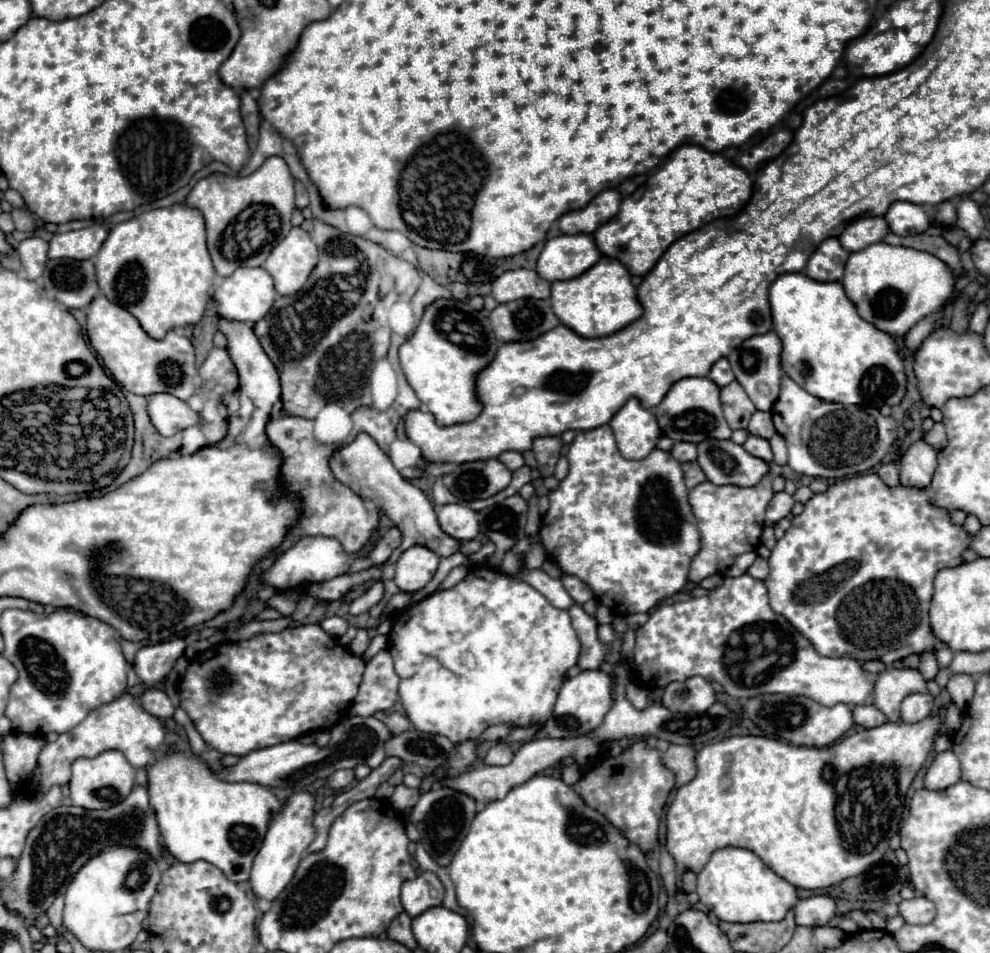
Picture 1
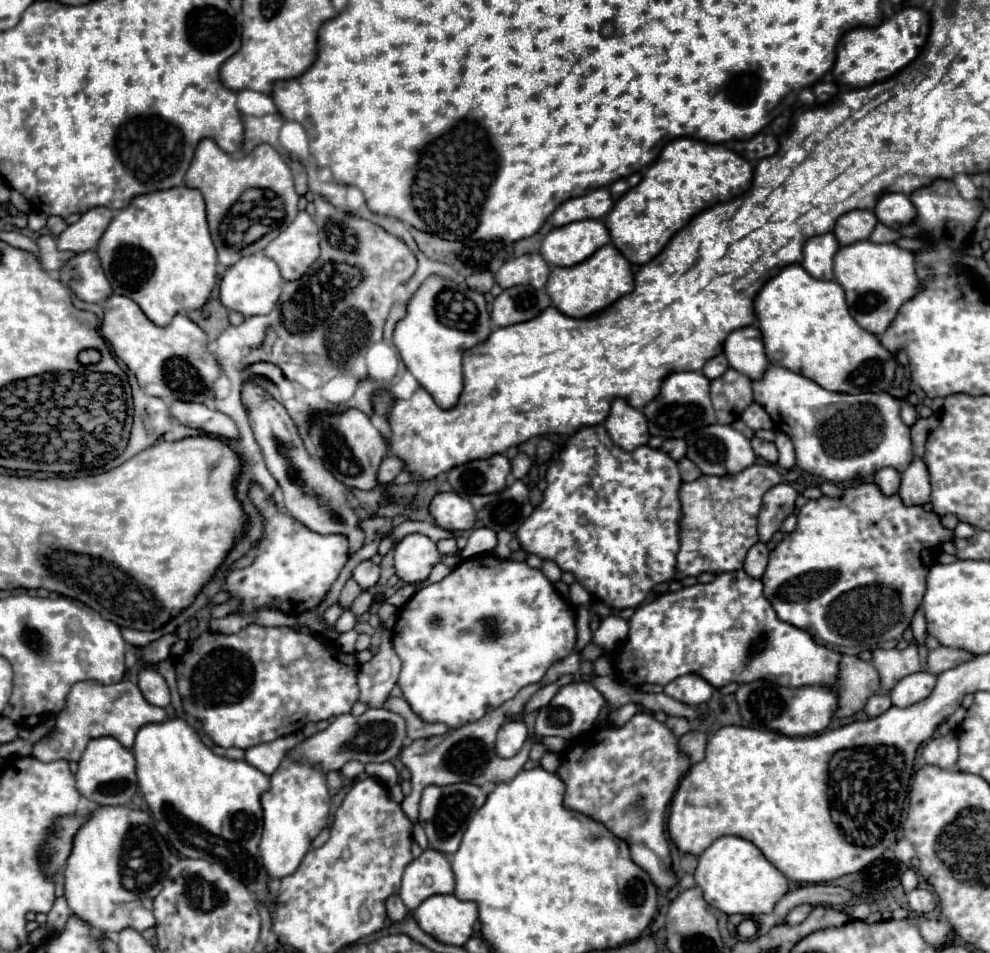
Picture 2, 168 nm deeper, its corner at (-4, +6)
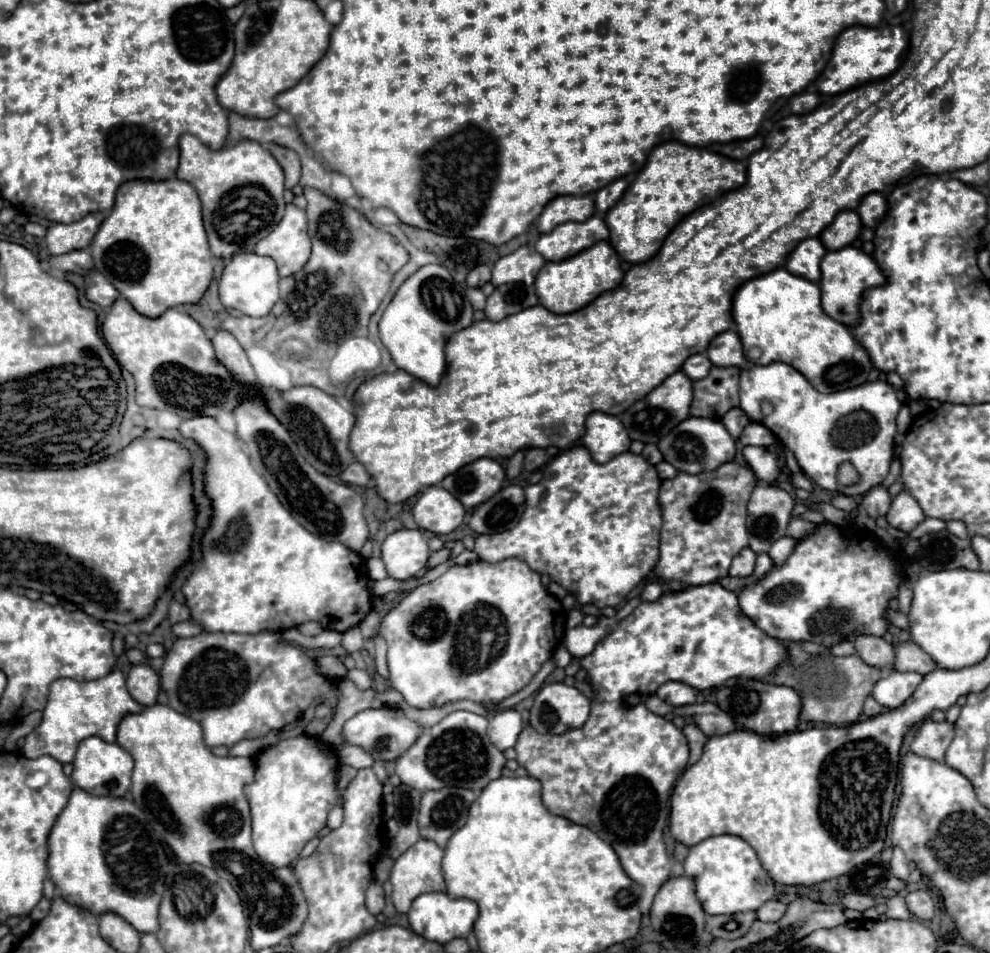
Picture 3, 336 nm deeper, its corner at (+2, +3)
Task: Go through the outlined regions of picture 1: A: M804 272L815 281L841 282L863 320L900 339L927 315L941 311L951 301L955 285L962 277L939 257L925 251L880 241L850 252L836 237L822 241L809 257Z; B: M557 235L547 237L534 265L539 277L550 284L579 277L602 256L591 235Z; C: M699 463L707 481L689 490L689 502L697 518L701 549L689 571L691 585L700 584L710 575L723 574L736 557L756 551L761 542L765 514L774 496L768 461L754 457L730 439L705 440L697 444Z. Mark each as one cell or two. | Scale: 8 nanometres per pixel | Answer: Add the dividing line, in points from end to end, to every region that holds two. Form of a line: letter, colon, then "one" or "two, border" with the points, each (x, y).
A: two, border (850, 252), (844, 267), (840, 281)
B: one
C: two, border (768, 474), (753, 486), (716, 484), (707, 480)

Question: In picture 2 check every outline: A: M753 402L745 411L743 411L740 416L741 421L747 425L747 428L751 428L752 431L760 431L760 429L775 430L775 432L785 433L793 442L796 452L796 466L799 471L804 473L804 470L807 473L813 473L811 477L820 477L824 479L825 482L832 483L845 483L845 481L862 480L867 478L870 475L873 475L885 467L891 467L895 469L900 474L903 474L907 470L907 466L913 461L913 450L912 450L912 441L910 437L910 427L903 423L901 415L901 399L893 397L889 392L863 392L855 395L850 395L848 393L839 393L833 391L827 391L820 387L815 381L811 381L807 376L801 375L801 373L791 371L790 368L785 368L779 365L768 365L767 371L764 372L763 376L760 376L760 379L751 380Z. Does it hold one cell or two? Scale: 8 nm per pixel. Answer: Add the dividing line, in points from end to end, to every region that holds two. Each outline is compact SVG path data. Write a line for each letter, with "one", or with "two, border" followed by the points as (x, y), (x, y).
A: two, border (754, 403), (756, 402), (770, 417), (774, 429)

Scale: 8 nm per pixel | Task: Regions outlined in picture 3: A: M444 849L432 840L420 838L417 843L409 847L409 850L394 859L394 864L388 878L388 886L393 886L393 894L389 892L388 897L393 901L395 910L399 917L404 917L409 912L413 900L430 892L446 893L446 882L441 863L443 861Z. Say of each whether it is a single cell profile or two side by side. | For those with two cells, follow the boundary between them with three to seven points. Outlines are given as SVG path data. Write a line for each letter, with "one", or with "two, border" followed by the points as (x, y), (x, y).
A: one

